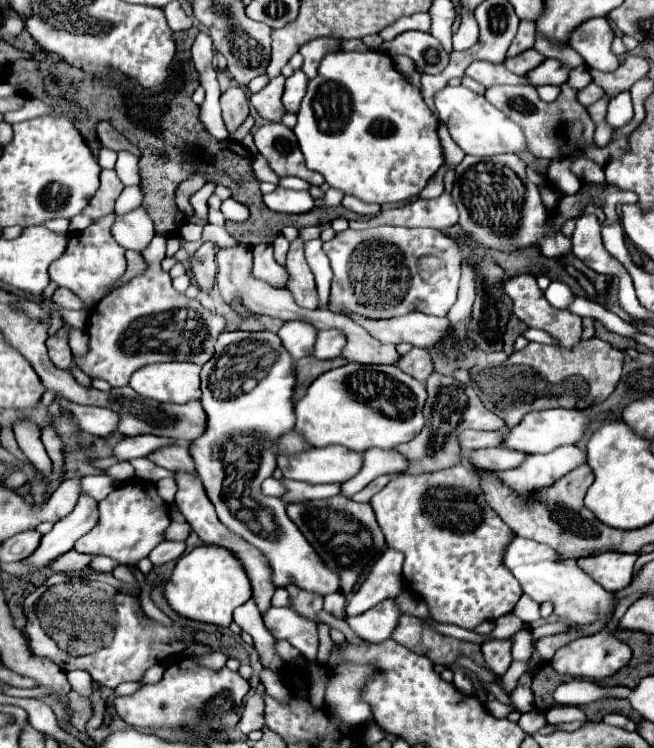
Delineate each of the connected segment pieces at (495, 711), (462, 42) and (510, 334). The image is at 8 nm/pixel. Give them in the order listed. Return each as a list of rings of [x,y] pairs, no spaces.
[[[496,699],[494,701],[487,702],[486,707],[494,717],[500,719],[507,718],[507,716],[514,711],[513,707],[504,705]]]
[[[463,7],[463,15],[461,15],[461,27],[459,31],[453,35],[453,49],[455,51],[467,51],[469,47],[473,47],[477,43],[479,37],[479,27],[477,21],[473,19],[473,15]]]
[[[515,315],[511,317],[511,321],[509,321],[509,325],[507,325],[507,331],[505,331],[505,335],[503,335],[503,341],[505,341],[505,347],[503,347],[503,351],[507,353],[507,355],[511,355],[515,349],[515,339],[523,333],[523,331],[527,331],[529,327],[521,321],[521,319],[517,319]]]

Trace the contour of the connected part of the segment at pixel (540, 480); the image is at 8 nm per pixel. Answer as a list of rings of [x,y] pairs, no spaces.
[[[569,445],[559,447],[545,455],[529,455],[525,463],[517,469],[497,471],[497,475],[509,483],[521,497],[527,497],[537,487],[549,487],[569,471],[587,463],[587,455],[583,449]]]

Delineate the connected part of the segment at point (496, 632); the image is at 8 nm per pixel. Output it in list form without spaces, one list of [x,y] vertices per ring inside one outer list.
[[[507,613],[507,615],[503,615],[503,617],[497,619],[495,629],[489,633],[489,637],[491,637],[491,639],[505,639],[505,637],[511,637],[521,625],[523,625],[523,621],[521,621],[517,615]]]

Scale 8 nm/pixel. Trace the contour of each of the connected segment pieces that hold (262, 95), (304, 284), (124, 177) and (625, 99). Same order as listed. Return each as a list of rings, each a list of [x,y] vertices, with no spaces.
[[[273,77],[265,89],[251,95],[251,105],[257,109],[257,113],[269,121],[281,121],[281,117],[287,113],[281,105],[281,95],[285,87],[285,77]]]
[[[319,225],[301,229],[301,239],[291,243],[287,263],[285,263],[289,279],[283,285],[283,289],[287,289],[293,295],[295,303],[299,307],[305,307],[305,309],[317,309],[319,297],[317,297],[317,287],[315,287],[313,273],[311,273],[311,269],[309,269],[305,257],[303,257],[303,243],[311,237],[319,237],[325,227],[326,225]]]
[[[129,151],[119,153],[119,159],[115,163],[115,171],[117,171],[123,185],[137,185],[141,181],[137,163],[139,163],[139,157],[135,157],[133,153],[129,153]]]
[[[627,91],[615,95],[609,103],[609,109],[607,109],[607,121],[613,125],[613,127],[619,127],[623,125],[623,121],[631,121],[635,115],[633,111],[633,103],[631,103],[631,95]]]

